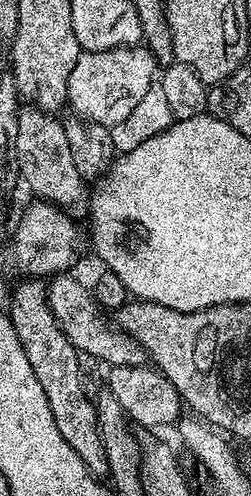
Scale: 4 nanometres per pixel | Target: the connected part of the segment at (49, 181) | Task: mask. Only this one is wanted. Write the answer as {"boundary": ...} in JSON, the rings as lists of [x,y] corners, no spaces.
{"boundary":[[[34,106],[20,109],[16,147],[20,177],[38,199],[47,200],[73,214],[84,213],[88,209],[88,185],[77,170],[69,138],[65,135],[62,121],[56,115]]]}

